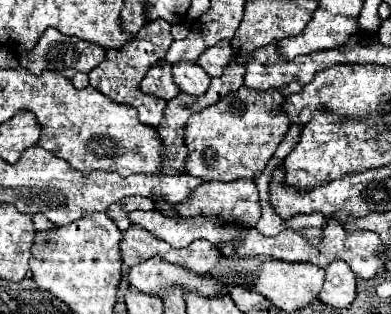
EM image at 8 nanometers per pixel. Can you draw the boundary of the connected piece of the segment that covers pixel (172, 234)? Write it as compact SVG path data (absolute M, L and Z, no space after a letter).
M129 211L127 213L131 225L141 225L151 231L155 237L167 241L171 247L187 247L195 239L207 239L213 245L233 241L239 235L239 225L217 225L207 219L189 217L189 219L169 219L159 211Z

